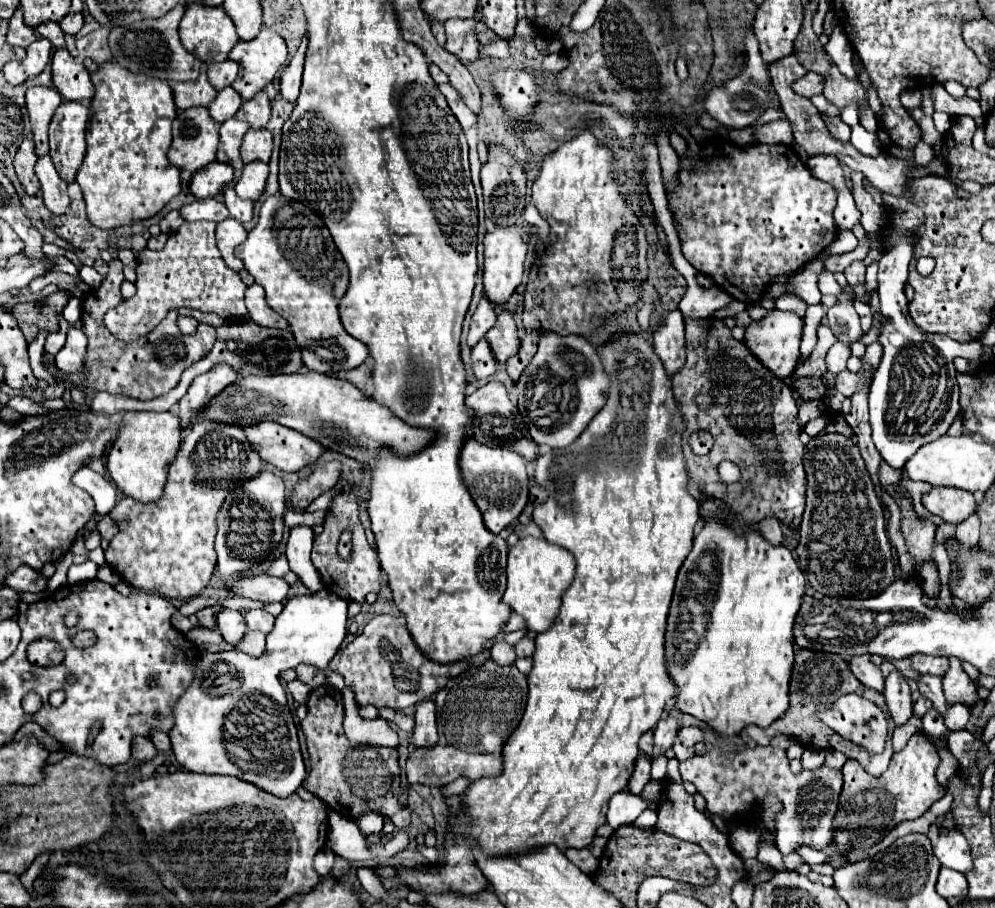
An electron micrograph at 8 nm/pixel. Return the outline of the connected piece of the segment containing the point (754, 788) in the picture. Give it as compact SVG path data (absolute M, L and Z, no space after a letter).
M756 746L736 752L712 748L704 754L696 754L680 762L680 776L682 780L692 782L704 796L708 812L724 820L738 818L744 822L744 816L760 806L766 796L776 796L782 802L782 810L774 816L774 842L782 856L788 856L802 846L824 850L834 844L834 814L838 812L838 798L842 790L840 770L822 766L818 770L802 770L800 774L792 774L786 752L782 748Z

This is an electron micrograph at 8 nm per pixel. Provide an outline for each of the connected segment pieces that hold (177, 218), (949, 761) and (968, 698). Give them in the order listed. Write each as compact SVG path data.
M172 210L168 216L164 216L164 218L160 220L160 228L162 228L164 234L172 234L172 232L176 232L184 222L186 222L186 220L180 216L180 212L178 212L178 210Z
M938 748L940 756L942 756L942 762L938 766L938 772L936 772L936 778L938 782L946 788L946 782L948 778L952 778L956 772L958 772L958 760L954 758L954 754L948 750L948 748Z
M948 658L948 662L950 662L950 668L942 678L946 700L950 704L956 704L956 702L962 702L962 704L968 704L968 706L974 704L978 700L976 686L968 678L968 674L962 670L960 660L958 658Z

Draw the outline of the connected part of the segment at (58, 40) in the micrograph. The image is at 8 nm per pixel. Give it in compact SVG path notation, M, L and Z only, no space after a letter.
M42 22L42 26L36 26L36 30L40 32L40 36L48 38L56 48L64 48L64 34L58 22Z

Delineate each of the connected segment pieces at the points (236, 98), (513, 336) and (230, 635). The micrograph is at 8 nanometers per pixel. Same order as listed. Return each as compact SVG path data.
M226 86L226 88L222 88L222 90L216 94L216 98L214 98L214 102L208 106L208 110L210 110L210 116L212 116L218 124L222 124L222 122L226 122L228 118L232 118L232 116L238 112L240 104L242 104L240 94L238 94L232 86Z
M502 310L498 314L498 322L494 328L488 330L486 340L490 342L490 348L494 352L494 358L504 364L512 354L518 352L520 346L520 338L518 338L518 330L516 330L516 322L512 318L510 310Z
M222 608L216 612L216 620L218 620L218 630L220 634L224 636L224 640L232 646L236 646L242 636L246 634L246 624L244 624L244 618L240 612L236 610L228 610L228 608Z

